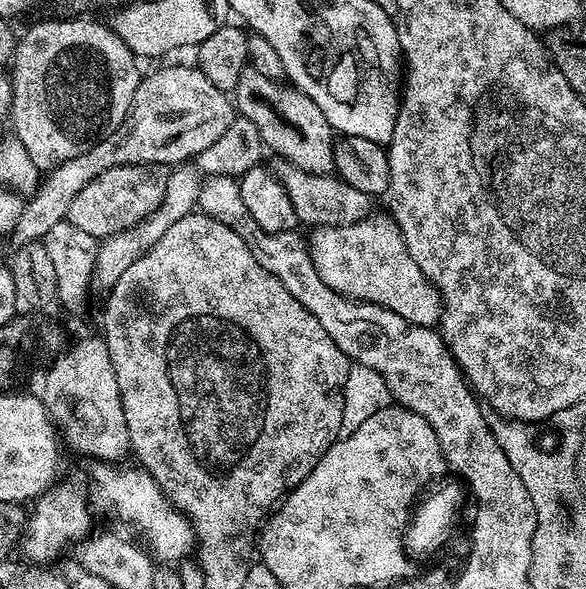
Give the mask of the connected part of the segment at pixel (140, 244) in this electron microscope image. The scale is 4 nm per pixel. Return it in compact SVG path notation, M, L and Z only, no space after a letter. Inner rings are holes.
M236 115L234 120L207 148L195 158L195 165L202 171L193 167L193 164L178 165L172 169L170 176L167 176L164 188L164 198L155 210L138 223L135 227L127 231L119 231L115 235L106 236L98 245L96 254L96 266L94 268L94 285L108 290L119 280L120 275L131 266L132 262L137 261L155 244L159 239L163 238L163 234L167 232L168 227L173 226L175 222L185 217L197 205L198 190L200 188L202 175L210 176L232 176L239 178L250 168L254 167L263 153L263 145L259 130L256 130L255 124L249 118L242 115Z

